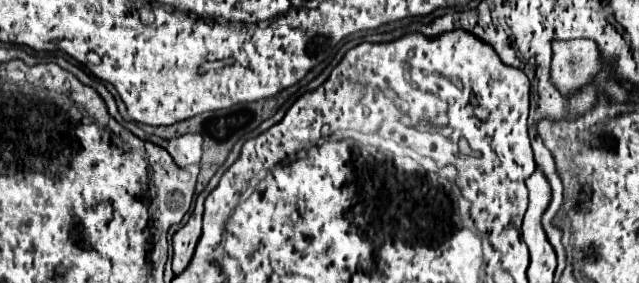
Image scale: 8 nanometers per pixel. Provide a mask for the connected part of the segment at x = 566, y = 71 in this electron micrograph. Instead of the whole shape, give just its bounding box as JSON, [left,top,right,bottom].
[550,39,602,97]

